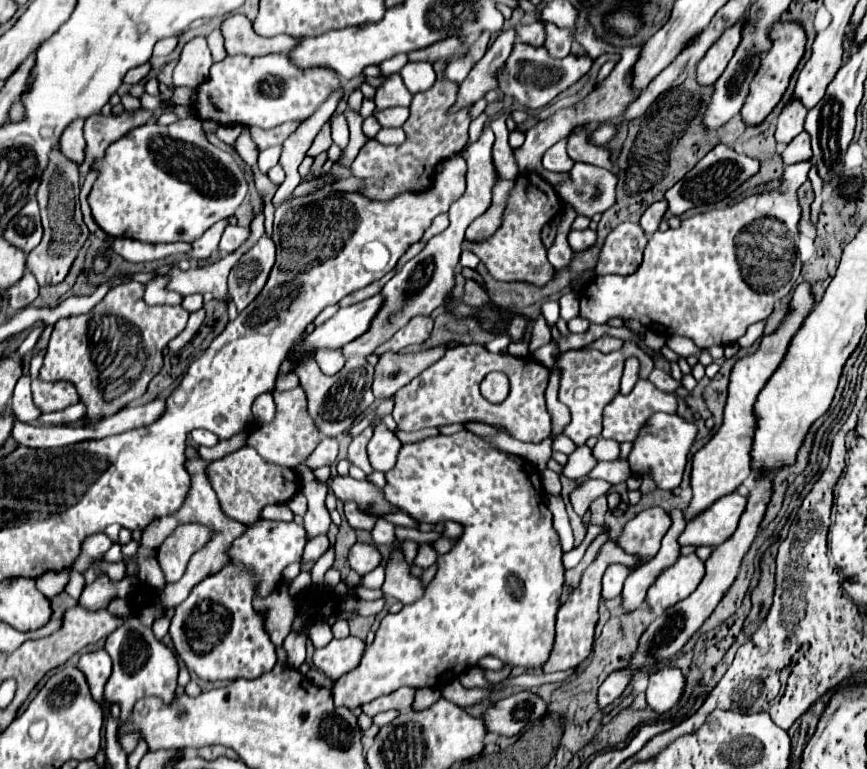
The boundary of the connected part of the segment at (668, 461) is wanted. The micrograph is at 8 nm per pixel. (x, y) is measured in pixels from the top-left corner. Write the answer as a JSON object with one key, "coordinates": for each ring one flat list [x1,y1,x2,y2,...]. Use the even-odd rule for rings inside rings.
{"coordinates":[[656,413,656,415,650,417,650,421,644,427,642,435,634,441,634,447,632,447,630,457,628,457,630,467,632,467,634,473,650,471,660,489,676,489,680,485,680,481,682,481,688,451,690,451,694,439,696,439,694,421,684,421,678,415]]}

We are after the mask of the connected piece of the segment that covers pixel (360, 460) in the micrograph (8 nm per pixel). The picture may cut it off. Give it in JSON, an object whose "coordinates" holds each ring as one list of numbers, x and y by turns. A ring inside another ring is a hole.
{"coordinates":[[374,427,364,429,358,437,352,439,352,443,350,443,350,447,348,447,348,459,350,459,354,465,358,465,366,475,372,473,372,465,370,465,368,455,366,455,366,445,368,445,368,441,370,441,370,437,372,437,372,431,374,431]]}

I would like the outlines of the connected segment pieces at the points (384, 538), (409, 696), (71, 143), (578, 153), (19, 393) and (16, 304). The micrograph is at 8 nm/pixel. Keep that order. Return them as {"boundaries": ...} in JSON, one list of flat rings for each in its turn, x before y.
{"boundaries":[[[378,519,372,529,372,539,376,545,392,545,396,541,394,537,394,525,386,519]],[[402,687,402,689,398,689,398,691,390,693,390,695,378,697,378,699,374,699,372,703,362,705,360,709,362,709,362,713,366,713,366,715,370,715,370,717,374,717,374,715,378,715,378,713,382,713,382,711,388,711,388,709,408,711,410,705,412,705,412,701,414,701,414,693,416,693,416,691,410,689,410,687]],[[76,119,74,123,70,123,70,127,66,127,66,131,64,131,62,137,60,137,62,153,64,153,68,159,76,161,76,163,82,163,82,159,84,159,86,139,84,139,82,127,84,127,84,119]],[[586,125,580,133,572,133,568,137,568,157,572,161,584,161,584,163,592,163,598,167,604,167,608,171,612,171,614,175,618,175,618,165,610,161,612,151,606,149,604,145,594,145,590,141,590,133,596,129,596,125]],[[24,375,14,388,12,395,12,411,20,421,26,423,36,423,38,417,42,415,42,411,38,411,38,407,34,407,34,401,30,399,30,377]],[[30,271,24,273,24,277,12,285,8,291,8,297,10,297,10,309,12,311,20,311,28,305,32,305,32,301,38,297,38,283,34,279,34,275,30,275]]]}

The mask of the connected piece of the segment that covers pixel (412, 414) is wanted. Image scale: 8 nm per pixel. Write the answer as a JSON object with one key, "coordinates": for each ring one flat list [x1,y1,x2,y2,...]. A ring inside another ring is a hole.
{"coordinates":[[456,345,446,355,430,365,422,375,412,379,394,395,394,421,402,431,418,431,424,427,440,427,448,423,482,421,502,425,518,441,540,443,550,435,550,415,546,411,544,391,548,387,548,369,530,357,512,357,508,353,492,355,482,345],[502,371,510,381,508,399,494,405,480,393,480,383,486,373]]}

